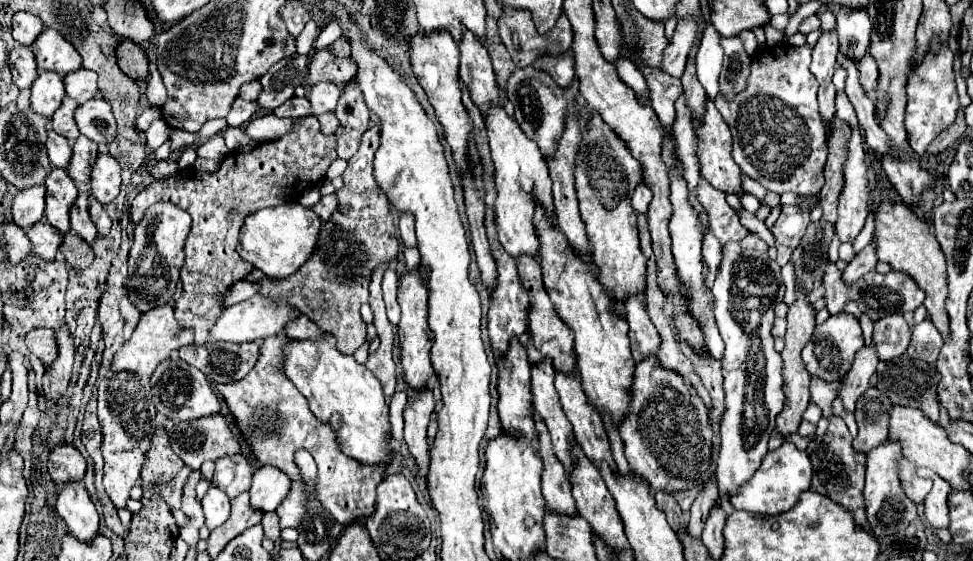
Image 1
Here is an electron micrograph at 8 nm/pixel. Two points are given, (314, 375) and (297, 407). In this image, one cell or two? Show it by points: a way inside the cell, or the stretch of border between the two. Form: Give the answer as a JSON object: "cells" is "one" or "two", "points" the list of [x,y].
{"cells":"two","points":[[288,338],[282,350],[284,374],[305,396],[311,413],[321,423],[329,423]]}

